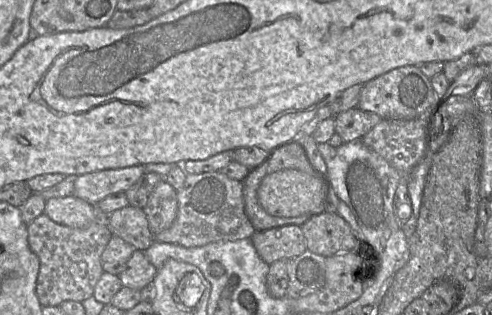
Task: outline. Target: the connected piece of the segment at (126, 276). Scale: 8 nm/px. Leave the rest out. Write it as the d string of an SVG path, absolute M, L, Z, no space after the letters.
M135 249L118 276L123 287L141 290L153 282L157 272L158 270L148 260L145 251Z

